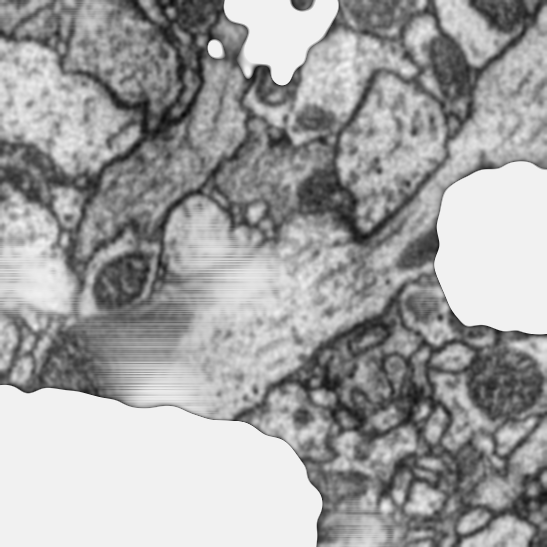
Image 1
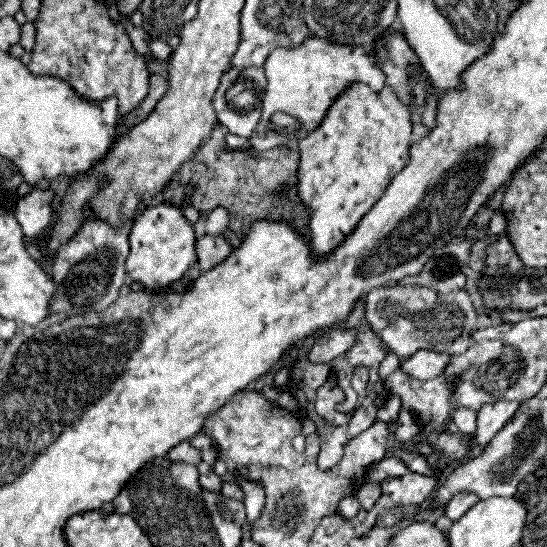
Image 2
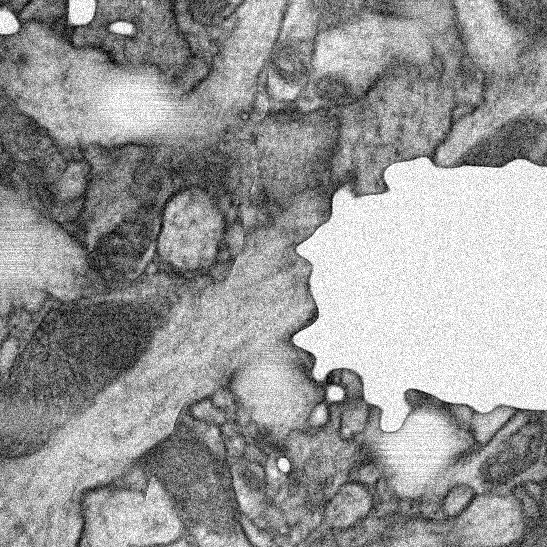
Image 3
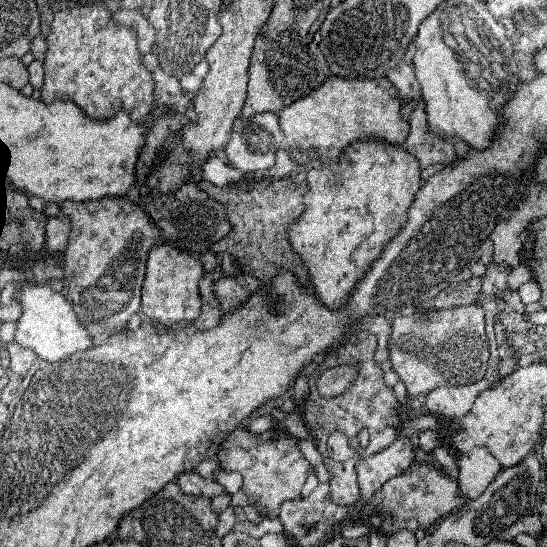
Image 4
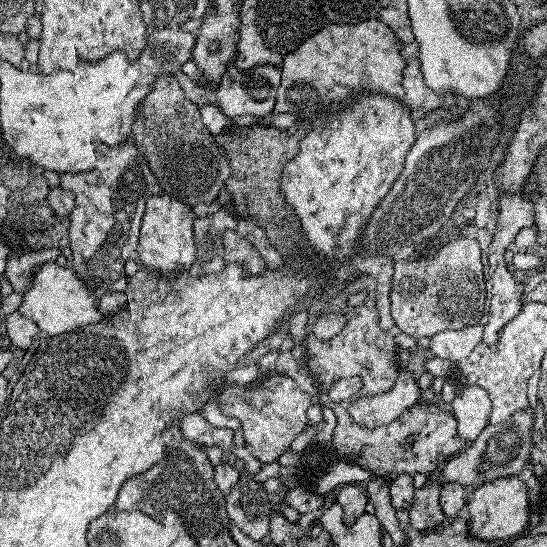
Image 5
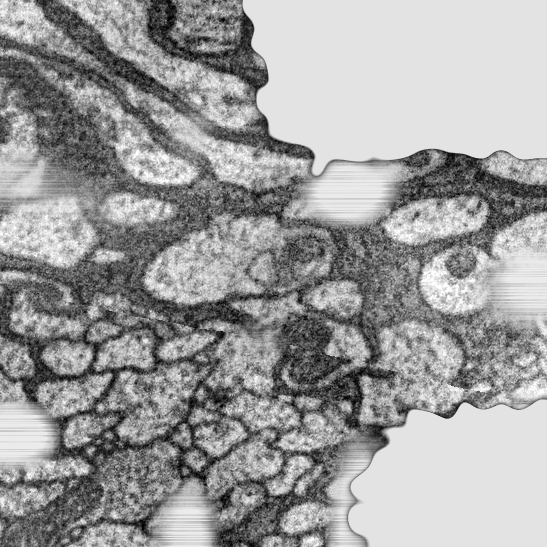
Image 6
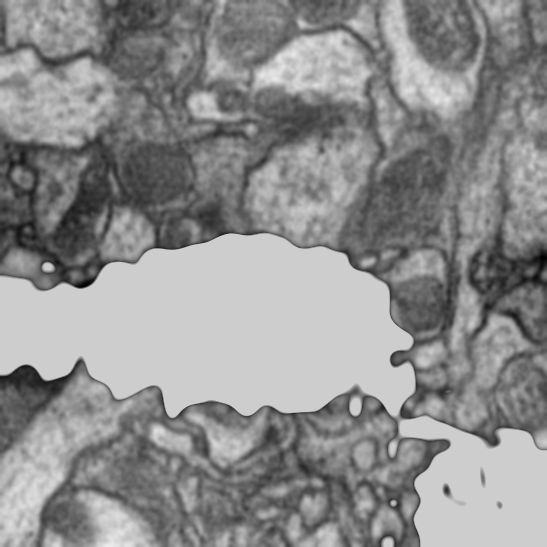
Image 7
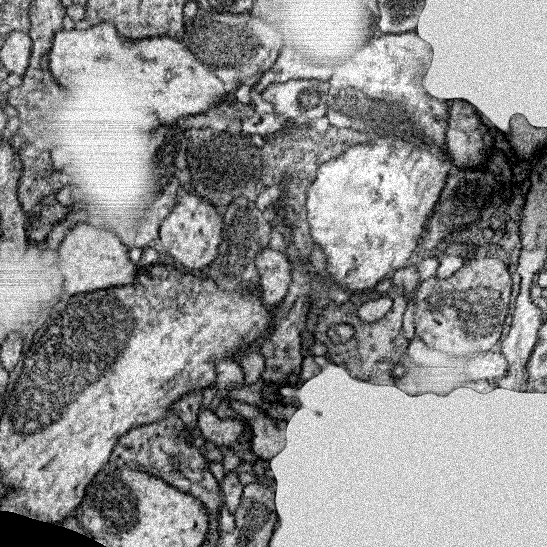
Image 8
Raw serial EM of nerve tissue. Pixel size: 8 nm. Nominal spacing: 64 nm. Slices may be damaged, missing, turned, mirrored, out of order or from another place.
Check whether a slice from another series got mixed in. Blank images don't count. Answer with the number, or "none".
6

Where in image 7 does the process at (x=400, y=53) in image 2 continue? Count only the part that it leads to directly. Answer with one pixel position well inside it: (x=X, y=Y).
(x=389, y=119)

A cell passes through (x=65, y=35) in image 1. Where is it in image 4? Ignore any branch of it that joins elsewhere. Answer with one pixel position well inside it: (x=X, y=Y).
(x=36, y=69)

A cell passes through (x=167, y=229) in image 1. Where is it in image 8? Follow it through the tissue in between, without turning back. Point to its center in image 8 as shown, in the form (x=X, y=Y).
(x=193, y=233)

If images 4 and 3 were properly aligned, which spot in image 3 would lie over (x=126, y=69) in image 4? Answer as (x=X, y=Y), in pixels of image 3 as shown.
(x=157, y=17)

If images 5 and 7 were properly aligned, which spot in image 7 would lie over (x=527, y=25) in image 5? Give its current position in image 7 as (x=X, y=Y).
(x=495, y=36)

